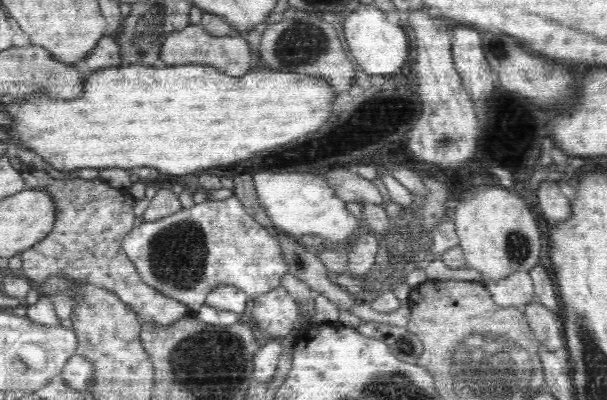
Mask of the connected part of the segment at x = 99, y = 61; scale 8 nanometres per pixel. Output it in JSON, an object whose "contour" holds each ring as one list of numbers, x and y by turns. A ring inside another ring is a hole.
{"contour":[[105,34,98,40,96,48,84,60,74,64,82,73,94,73,96,69,119,67,122,62,121,50,114,36]]}

